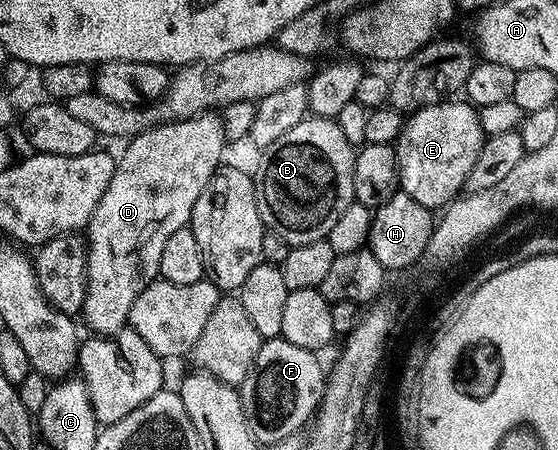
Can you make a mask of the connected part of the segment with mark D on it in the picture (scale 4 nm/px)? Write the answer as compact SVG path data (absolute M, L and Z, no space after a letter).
M200 115L194 119L185 121L168 121L161 125L156 125L154 129L147 129L144 133L138 133L135 137L130 138L126 142L127 150L123 154L118 154L115 162L115 170L113 171L113 179L109 179L109 187L105 187L105 195L101 195L101 199L97 203L97 207L91 216L91 222L87 224L85 230L85 258L87 261L87 290L83 299L83 307L81 317L87 320L87 325L91 328L90 332L95 335L114 335L120 329L127 325L127 316L133 307L133 299L137 299L139 292L143 290L144 285L149 281L156 280L159 277L159 268L161 267L161 250L165 248L165 242L169 239L169 235L173 235L173 231L184 228L191 220L191 212L197 203L197 199L201 195L201 191L205 191L205 187L209 183L209 179L215 170L220 168L221 160L219 156L223 153L225 140L223 137L223 128L220 125L220 118L215 115Z

